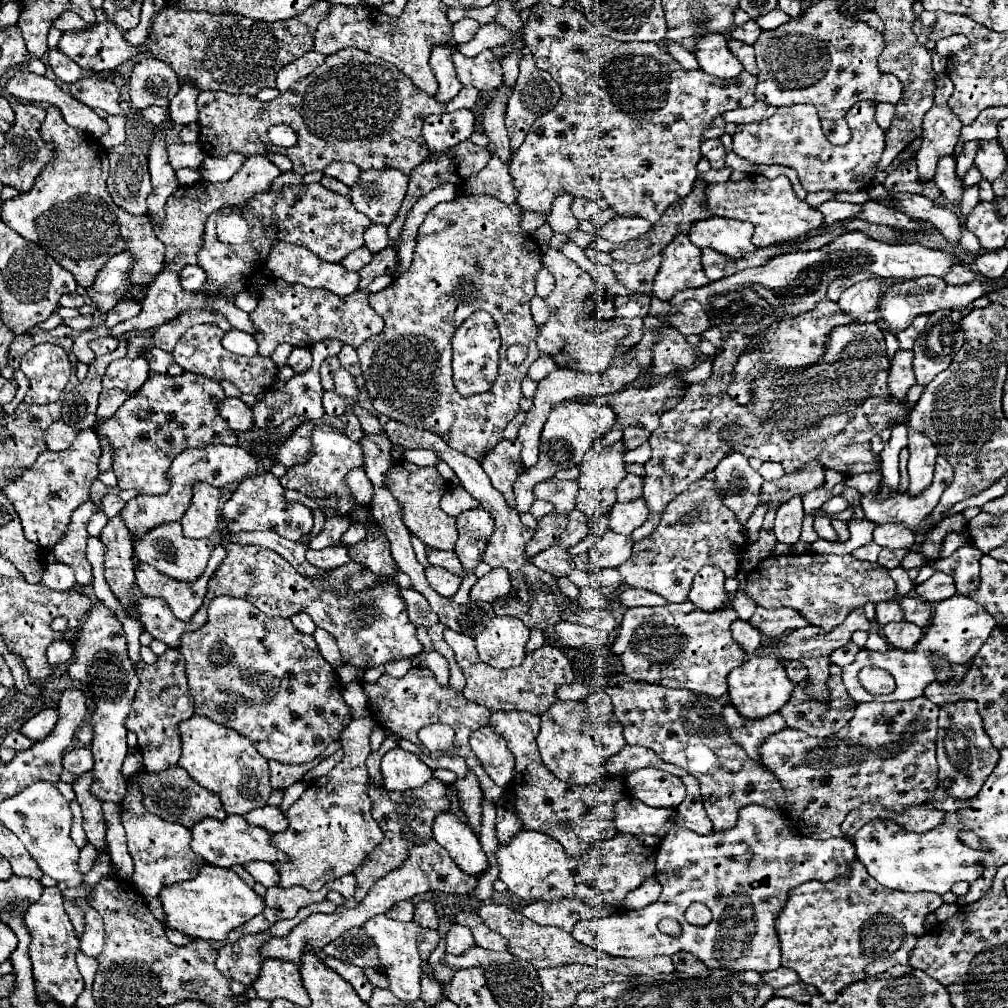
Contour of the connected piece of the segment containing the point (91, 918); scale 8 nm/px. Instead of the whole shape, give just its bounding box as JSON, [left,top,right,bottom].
[75,900,103,956]

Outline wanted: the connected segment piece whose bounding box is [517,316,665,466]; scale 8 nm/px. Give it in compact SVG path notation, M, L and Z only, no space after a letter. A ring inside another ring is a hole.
M645 316L645 334L643 334L643 340L629 348L623 356L615 358L611 362L611 368L607 368L603 374L599 376L591 376L591 374L583 374L583 372L575 372L575 370L565 370L565 368L557 368L553 370L551 374L545 376L545 380L539 382L537 390L535 390L535 396L533 396L533 406L531 410L527 412L525 416L525 422L521 424L519 428L519 440L523 444L523 450L521 450L521 460L525 466L535 466L537 464L537 456L539 456L539 438L541 438L541 428L551 412L553 406L565 402L565 400L573 400L573 398L581 398L581 396L607 396L607 394L615 394L615 392L621 392L623 388L627 388L631 382L635 382L639 378L639 374L649 366L649 360L651 360L651 346L653 342L657 342L657 332L653 328L663 328L665 324L661 324L655 316Z

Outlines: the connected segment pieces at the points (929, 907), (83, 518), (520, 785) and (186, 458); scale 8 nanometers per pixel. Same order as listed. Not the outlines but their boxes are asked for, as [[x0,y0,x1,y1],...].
[[775,858,943,1002],[53,500,99,586],[489,712,625,858],[119,444,259,538]]

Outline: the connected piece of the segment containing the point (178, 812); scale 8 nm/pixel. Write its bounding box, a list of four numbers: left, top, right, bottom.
[127,766,227,828]

